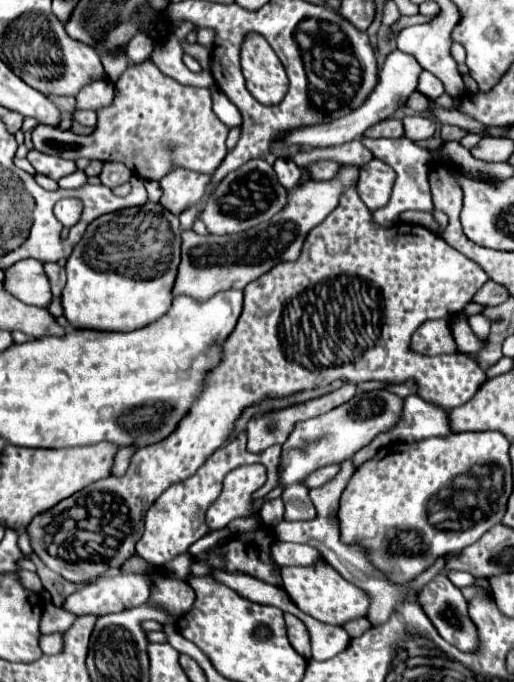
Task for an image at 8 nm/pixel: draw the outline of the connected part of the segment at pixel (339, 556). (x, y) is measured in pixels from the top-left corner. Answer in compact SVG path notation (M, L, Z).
M345 460L341 462L341 470L339 474L329 480L327 484L323 484L321 488L313 488L309 492L313 504L315 504L315 510L317 510L317 516L313 520L301 520L301 522L281 522L275 532L279 534L279 538L285 538L285 542L297 542L297 544L309 544L313 548L320 550L320 553L327 562L335 570L345 578L348 582L354 584L358 588L365 590L371 600L371 605L367 612L367 618L373 626L382 624L385 620L389 620L389 616L395 612L395 608L399 606L399 602L409 594L419 594L421 588L435 578L439 571L445 567L445 556L438 558L435 563L428 568L425 572L419 575L415 580L411 580L409 584L397 584L393 580L389 580L385 576L385 572L381 572L367 556L365 548L357 546L357 544L345 544L340 540L340 523L339 523L339 498L347 486L347 482L351 480L355 472L355 464L353 460Z

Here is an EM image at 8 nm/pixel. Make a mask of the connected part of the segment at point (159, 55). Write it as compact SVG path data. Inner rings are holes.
M173 22L173 28L171 28L171 36L155 46L155 50L151 52L151 62L169 78L173 80L179 80L181 84L191 84L191 86L203 86L203 88L209 88L213 78L209 72L199 72L199 74L193 74L191 70L187 70L183 64L181 64L181 56L183 56L183 50L181 50L181 40L189 34L189 30L193 30L195 26L191 22Z

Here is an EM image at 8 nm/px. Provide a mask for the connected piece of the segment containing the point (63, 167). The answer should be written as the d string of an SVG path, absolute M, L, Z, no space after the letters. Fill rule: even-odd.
M36 149L29 151L27 160L31 162L31 166L37 172L41 172L41 174L53 178L53 180L59 180L61 176L67 176L67 174L75 172L75 162L73 160L63 160L63 158L57 158L57 156L47 156L47 154L41 154Z

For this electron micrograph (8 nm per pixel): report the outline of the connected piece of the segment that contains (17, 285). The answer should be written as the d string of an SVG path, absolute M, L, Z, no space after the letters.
M33 258L21 260L7 268L3 288L17 300L39 308L47 308L53 298L47 274L43 272L43 264Z

